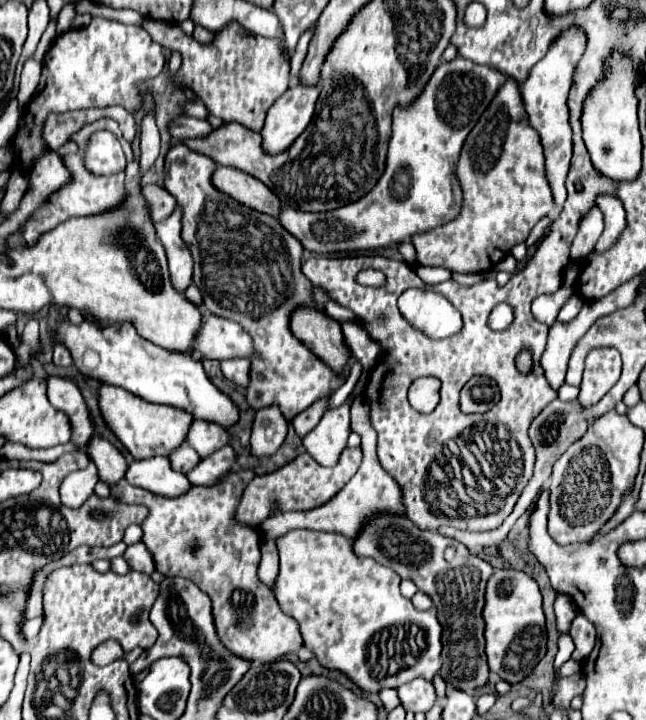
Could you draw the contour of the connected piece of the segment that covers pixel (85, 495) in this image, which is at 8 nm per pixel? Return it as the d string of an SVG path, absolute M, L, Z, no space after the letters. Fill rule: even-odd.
M90 461L90 465L86 469L74 471L62 481L62 485L60 485L60 501L62 501L62 505L70 507L70 509L82 507L90 499L90 495L94 493L96 483L98 483L96 465Z

